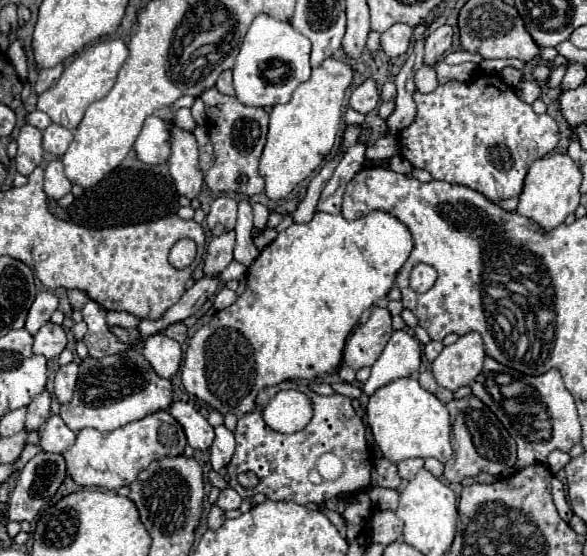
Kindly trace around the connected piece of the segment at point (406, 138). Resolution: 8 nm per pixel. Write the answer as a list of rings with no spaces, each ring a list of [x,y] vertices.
[[[482,73],[480,77],[462,83],[452,79],[448,83],[438,85],[432,93],[420,93],[416,89],[412,97],[416,103],[416,117],[398,135],[402,157],[406,157],[414,167],[430,171],[434,179],[466,185],[474,191],[480,191],[494,203],[518,197],[522,193],[530,163],[544,157],[558,145],[556,121],[548,113],[534,113],[532,105],[520,101],[514,89],[510,89],[500,79],[500,75]]]

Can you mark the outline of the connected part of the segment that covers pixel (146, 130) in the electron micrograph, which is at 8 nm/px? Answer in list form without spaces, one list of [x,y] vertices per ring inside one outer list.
[[[154,115],[148,117],[134,143],[134,151],[136,151],[136,157],[148,165],[158,165],[166,161],[170,155],[168,121],[158,119]]]

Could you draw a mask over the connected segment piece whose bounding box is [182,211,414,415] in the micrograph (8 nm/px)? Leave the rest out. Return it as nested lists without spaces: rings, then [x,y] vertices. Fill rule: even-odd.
[[[372,211],[354,221],[346,221],[342,215],[314,213],[312,221],[290,225],[248,267],[246,291],[238,301],[218,311],[210,323],[194,333],[184,355],[182,385],[222,415],[244,415],[254,409],[254,397],[264,387],[286,379],[316,379],[338,369],[344,341],[358,325],[362,311],[388,295],[412,249],[414,241],[408,227],[386,211]]]

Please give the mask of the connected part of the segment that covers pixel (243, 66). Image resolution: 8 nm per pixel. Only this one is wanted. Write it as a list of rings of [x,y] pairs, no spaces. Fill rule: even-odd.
[[[258,15],[242,41],[242,49],[236,57],[232,73],[240,103],[254,107],[274,107],[288,103],[298,85],[310,79],[310,41],[290,23],[270,15]]]

